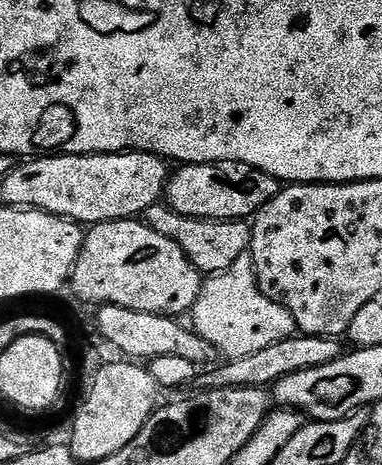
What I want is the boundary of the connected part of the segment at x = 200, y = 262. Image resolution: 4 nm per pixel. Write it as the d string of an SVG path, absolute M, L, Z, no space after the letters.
M166 203L145 207L141 220L143 224L153 227L153 231L157 231L159 235L173 239L173 243L177 243L181 251L185 251L187 258L203 275L220 273L233 267L233 262L241 259L241 255L248 253L251 248L251 225L246 220L206 221L181 215Z

